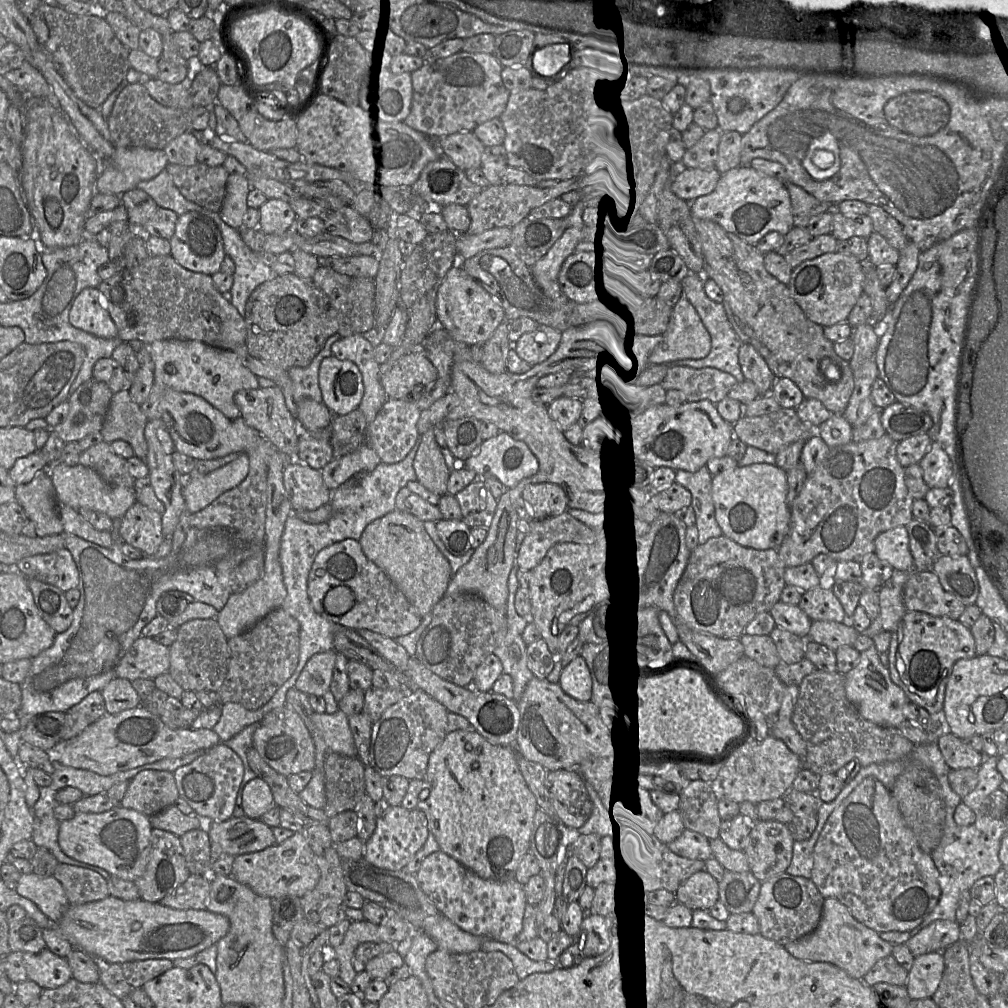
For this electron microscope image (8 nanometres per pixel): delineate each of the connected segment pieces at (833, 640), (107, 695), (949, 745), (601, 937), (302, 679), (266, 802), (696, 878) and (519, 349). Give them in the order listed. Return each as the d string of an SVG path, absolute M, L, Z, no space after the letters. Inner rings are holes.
M812 621L807 639L836 651L841 646L853 646L858 634L849 621Z
M114 678L101 692L109 714L118 714L141 705L137 691L131 681L125 678Z
M943 732L937 739L938 747L950 769L978 769L984 754L966 745L962 739L950 732Z
M586 914L581 924L581 931L571 936L573 945L578 947L583 958L604 953L608 946L606 919L598 915ZM581 936L581 940L577 937Z
M335 649L313 655L304 666L294 687L307 695L323 697L330 689L336 655Z
M256 777L245 785L242 807L246 817L258 820L273 806L275 804L271 789L263 779Z
M705 868L692 874L676 891L676 900L691 910L710 909L719 898L719 881Z
M539 325L535 330L523 334L517 340L514 351L518 359L532 367L546 361L555 352L560 341L560 331Z

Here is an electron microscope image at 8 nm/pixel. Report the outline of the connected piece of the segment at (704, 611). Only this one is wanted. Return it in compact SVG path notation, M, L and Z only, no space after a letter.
M721 534L699 544L691 553L687 568L675 592L674 605L683 623L698 631L723 638L740 638L748 624L762 612L770 612L786 586L786 566L777 549L759 550L743 546L728 534Z

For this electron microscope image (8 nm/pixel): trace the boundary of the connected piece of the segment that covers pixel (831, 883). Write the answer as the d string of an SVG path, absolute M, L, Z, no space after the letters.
M874 777L865 778L829 815L813 850L813 868L811 880L814 882L824 898L833 897L844 904L851 915L865 926L878 933L887 931L911 931L919 926L932 912L941 895L939 871L935 866L931 854L925 853L919 847L912 830L905 823L899 810L897 801L879 780Z

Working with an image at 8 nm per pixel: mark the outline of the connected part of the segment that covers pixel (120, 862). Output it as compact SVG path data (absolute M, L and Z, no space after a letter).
M120 804L102 813L75 813L73 818L59 822L58 844L68 857L106 870L112 876L135 881L146 868L150 854L152 831L150 817Z

